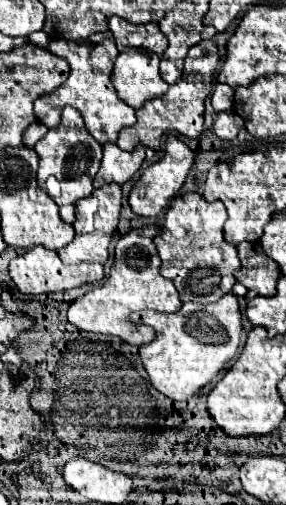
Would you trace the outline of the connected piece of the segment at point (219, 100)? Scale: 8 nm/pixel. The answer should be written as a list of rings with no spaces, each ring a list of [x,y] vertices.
[[[216,83],[216,89],[210,97],[210,103],[212,103],[214,111],[220,113],[220,111],[226,111],[226,109],[232,109],[232,97],[234,97],[234,89],[230,85]]]

